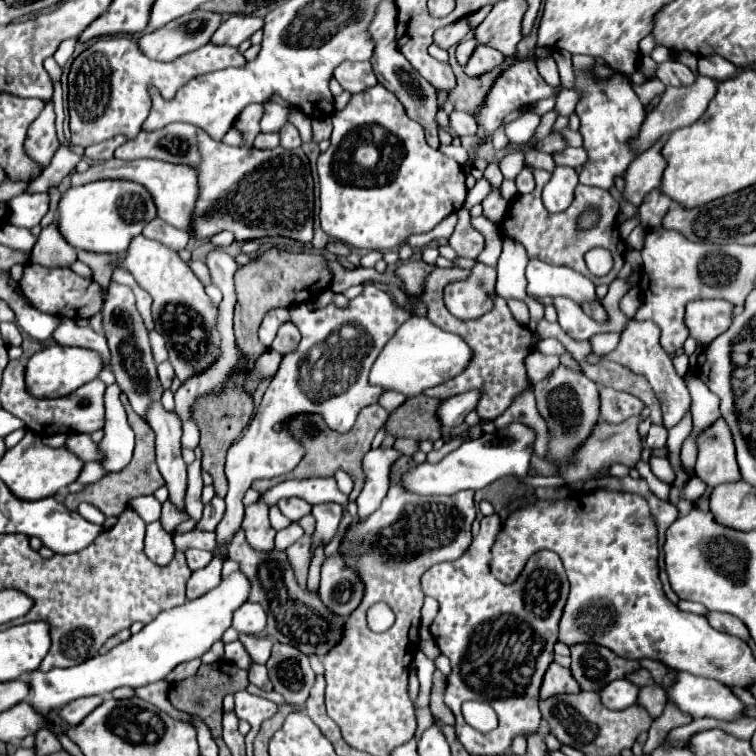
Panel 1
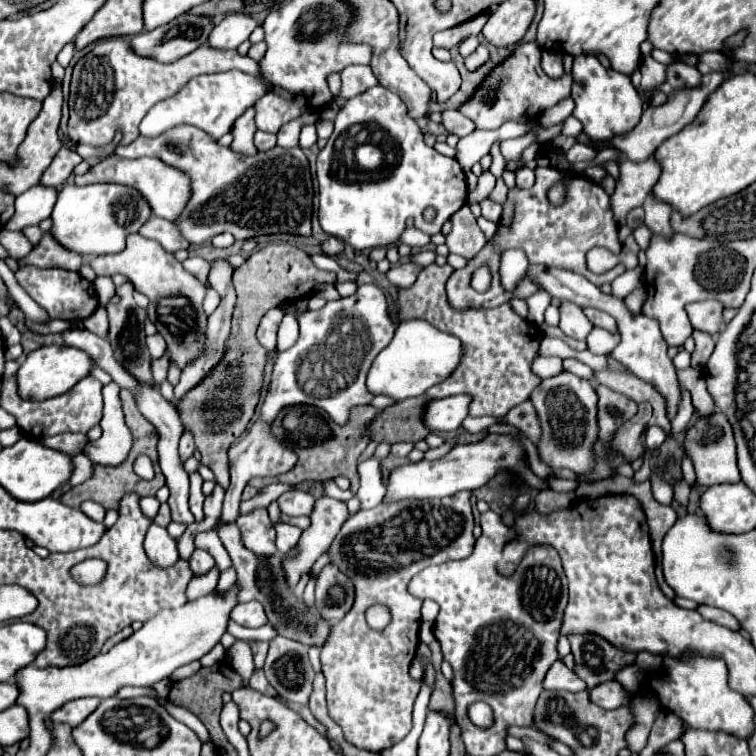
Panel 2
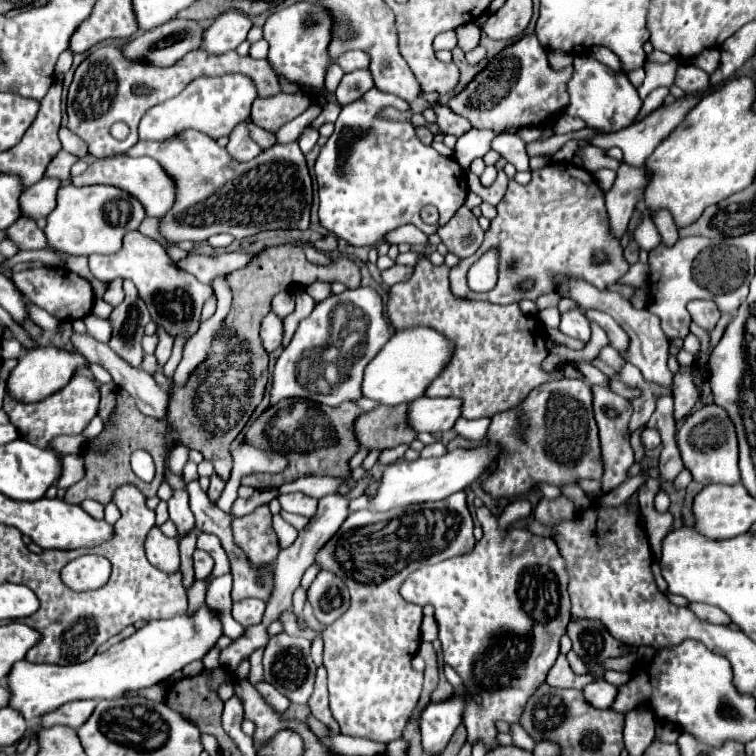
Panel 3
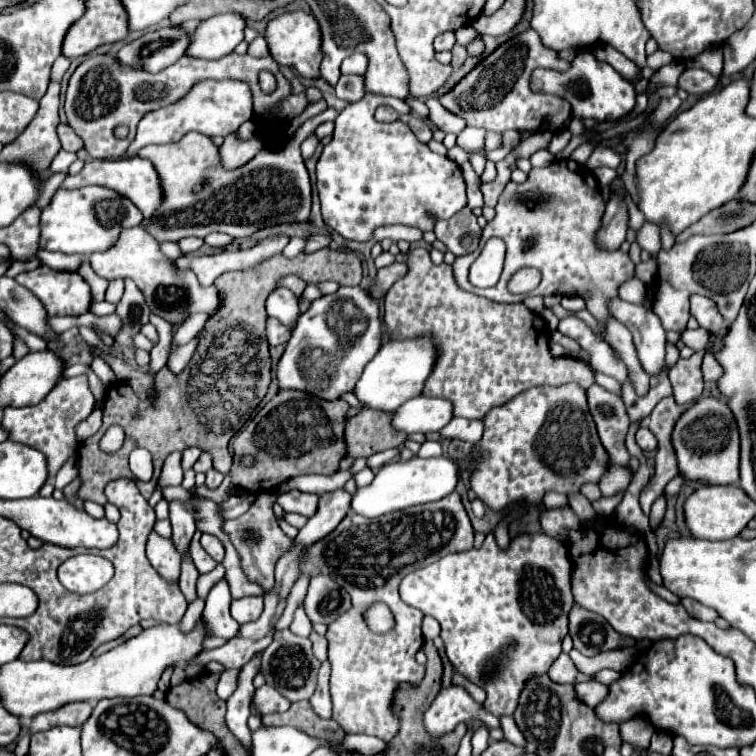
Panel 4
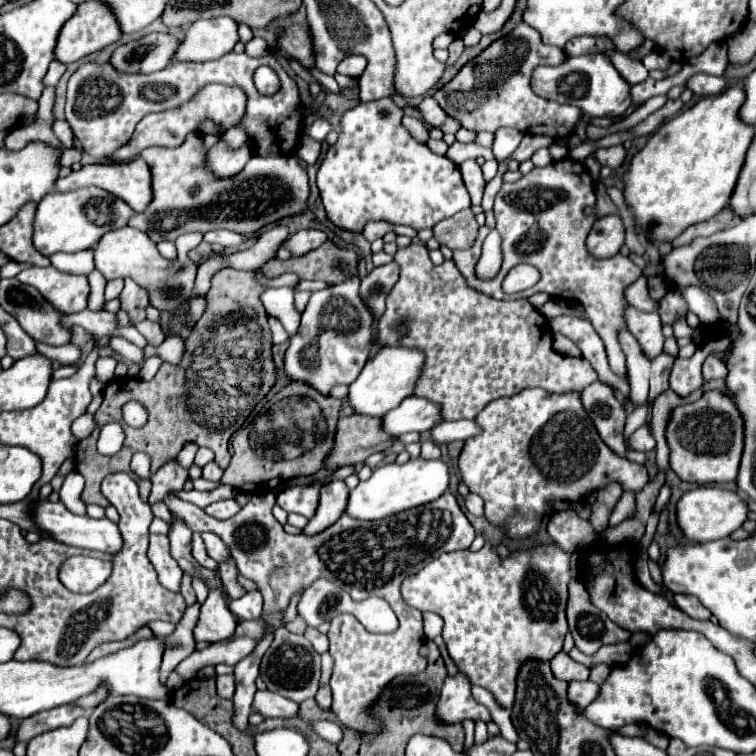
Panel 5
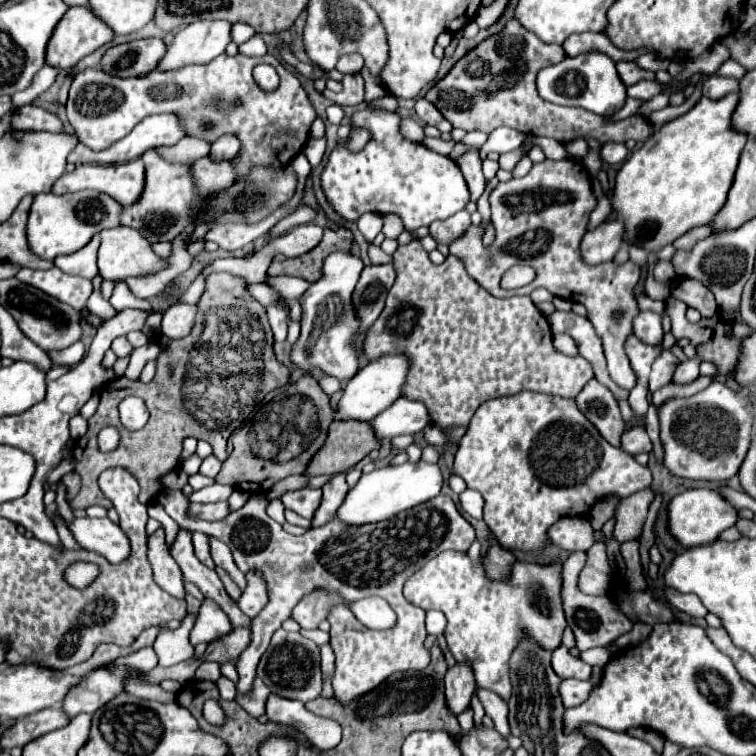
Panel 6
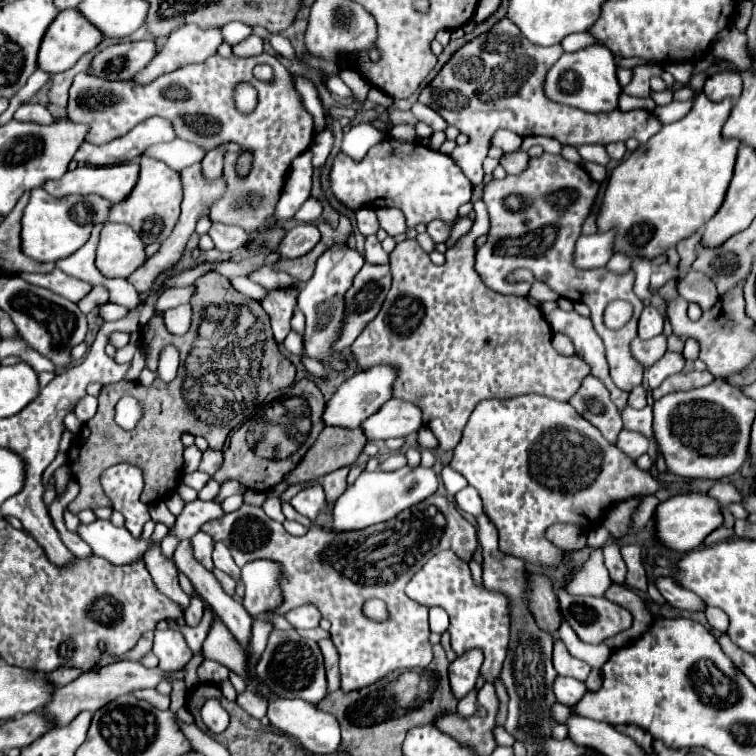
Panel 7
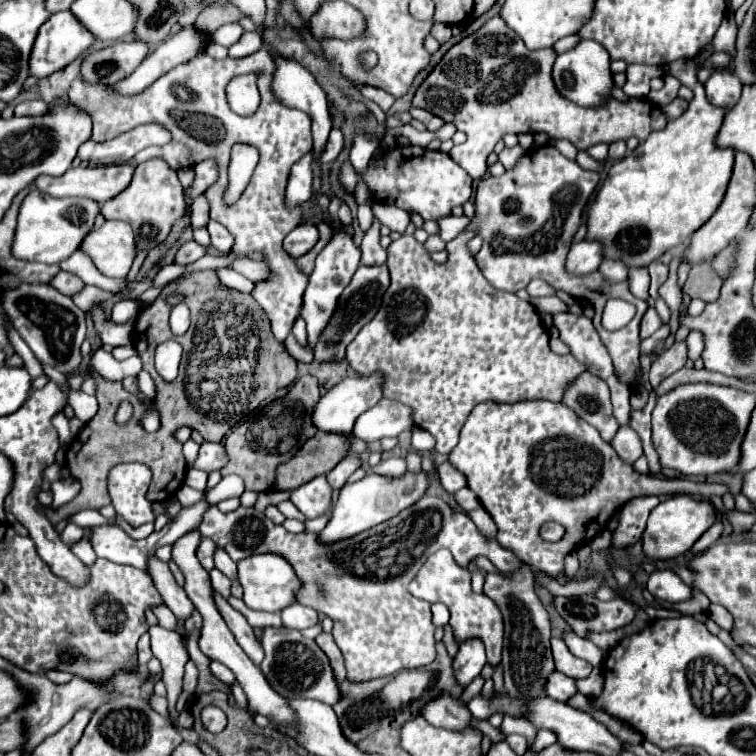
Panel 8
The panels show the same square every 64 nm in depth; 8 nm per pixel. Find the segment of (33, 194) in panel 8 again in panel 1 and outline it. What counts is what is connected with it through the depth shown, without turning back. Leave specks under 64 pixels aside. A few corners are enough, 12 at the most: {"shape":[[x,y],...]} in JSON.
{"shape":[[140,184],[66,188],[56,222],[76,250],[120,254],[154,216]]}

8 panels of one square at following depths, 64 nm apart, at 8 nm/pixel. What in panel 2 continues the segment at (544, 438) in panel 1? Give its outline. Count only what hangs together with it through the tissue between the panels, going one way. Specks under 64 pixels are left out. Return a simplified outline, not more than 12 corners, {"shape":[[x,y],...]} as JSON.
{"shape":[[530,402],[514,406],[504,424],[516,426],[534,444],[540,438],[538,418]]}

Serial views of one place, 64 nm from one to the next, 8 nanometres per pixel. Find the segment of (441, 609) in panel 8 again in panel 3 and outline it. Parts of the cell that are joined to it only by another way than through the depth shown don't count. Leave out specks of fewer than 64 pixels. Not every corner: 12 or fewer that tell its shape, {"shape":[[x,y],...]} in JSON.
{"shape":[[432,616],[422,622],[422,640],[438,638],[438,624]]}

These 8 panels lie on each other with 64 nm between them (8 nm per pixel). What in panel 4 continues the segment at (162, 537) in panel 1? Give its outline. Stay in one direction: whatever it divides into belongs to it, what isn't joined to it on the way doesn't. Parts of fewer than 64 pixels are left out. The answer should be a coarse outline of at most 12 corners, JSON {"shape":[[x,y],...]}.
{"shape":[[150,534],[146,556],[168,582],[180,578],[180,554],[170,538]]}

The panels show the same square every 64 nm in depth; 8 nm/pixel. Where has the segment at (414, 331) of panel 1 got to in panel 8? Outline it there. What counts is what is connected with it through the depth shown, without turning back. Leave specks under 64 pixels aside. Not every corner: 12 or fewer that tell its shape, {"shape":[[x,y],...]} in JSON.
{"shape":[[382,374],[344,378],[314,406],[320,432],[348,434],[380,398]]}

